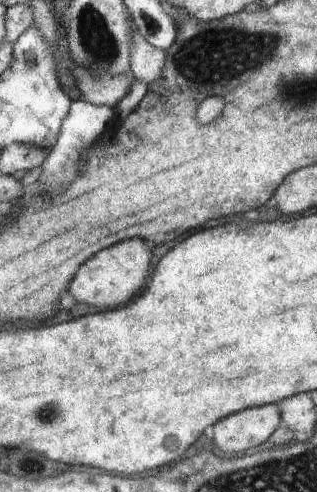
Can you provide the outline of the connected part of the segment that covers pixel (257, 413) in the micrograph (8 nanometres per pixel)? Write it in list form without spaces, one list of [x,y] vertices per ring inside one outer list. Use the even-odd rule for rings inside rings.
[[[267,404],[257,409],[245,409],[241,413],[229,415],[213,425],[212,443],[223,453],[247,452],[257,447],[281,425],[276,404]]]

